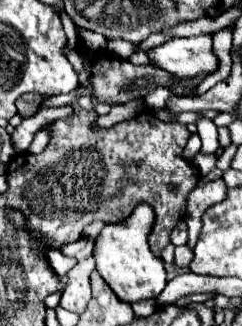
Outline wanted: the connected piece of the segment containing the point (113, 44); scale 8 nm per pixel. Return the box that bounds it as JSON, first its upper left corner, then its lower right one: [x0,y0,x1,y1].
[107,39,139,59]

